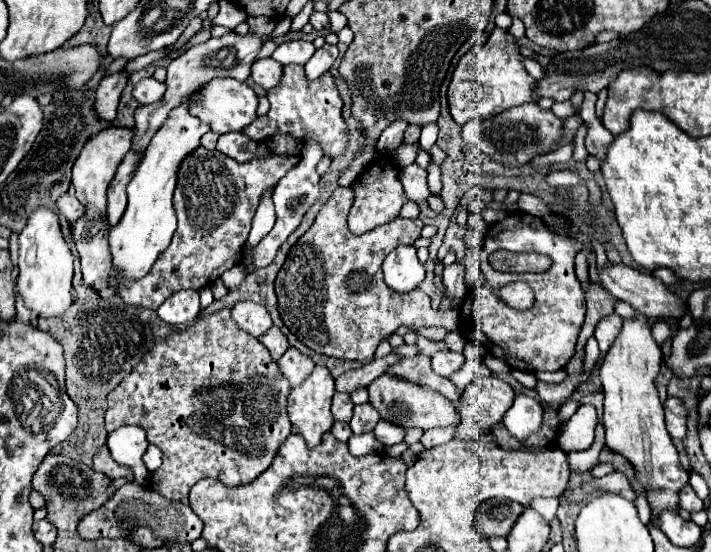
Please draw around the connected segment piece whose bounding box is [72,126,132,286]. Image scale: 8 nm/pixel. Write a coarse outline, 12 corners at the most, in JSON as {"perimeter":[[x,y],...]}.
{"perimeter":[[110,126],[72,166],[86,208],[72,224],[86,286],[108,278],[112,256],[106,188],[132,144]]}

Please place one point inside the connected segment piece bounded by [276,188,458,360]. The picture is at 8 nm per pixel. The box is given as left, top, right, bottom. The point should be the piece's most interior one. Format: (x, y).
(331, 295)

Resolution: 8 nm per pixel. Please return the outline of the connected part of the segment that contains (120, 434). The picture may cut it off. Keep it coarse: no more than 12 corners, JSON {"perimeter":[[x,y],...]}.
{"perimeter":[[122,426],[108,434],[112,458],[134,470],[136,484],[148,482],[142,456],[146,432]]}

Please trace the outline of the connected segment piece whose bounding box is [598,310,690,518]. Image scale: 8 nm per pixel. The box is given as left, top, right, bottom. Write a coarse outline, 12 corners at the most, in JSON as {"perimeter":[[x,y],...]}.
{"perimeter":[[636,310],[598,368],[606,446],[634,464],[652,518],[690,474],[654,386],[662,350]]}

